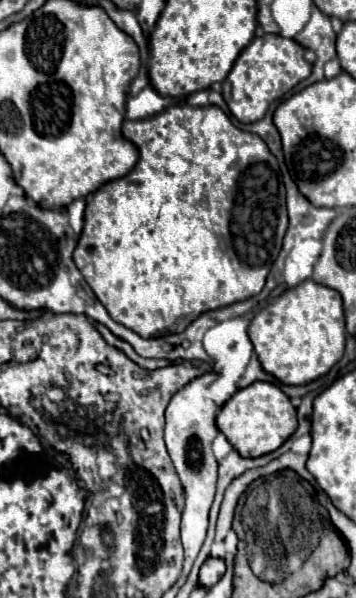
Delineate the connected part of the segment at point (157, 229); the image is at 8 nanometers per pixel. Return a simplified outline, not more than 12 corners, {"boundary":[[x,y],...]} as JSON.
{"boundary":[[216,105],[126,119],[76,267],[140,337],[258,295],[278,159]]}

